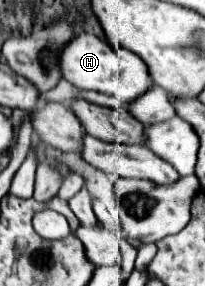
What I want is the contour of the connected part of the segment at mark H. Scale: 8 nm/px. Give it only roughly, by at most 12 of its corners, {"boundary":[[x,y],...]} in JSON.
{"boundary":[[86,31],[66,45],[62,77],[130,107],[154,85],[136,53]]}

